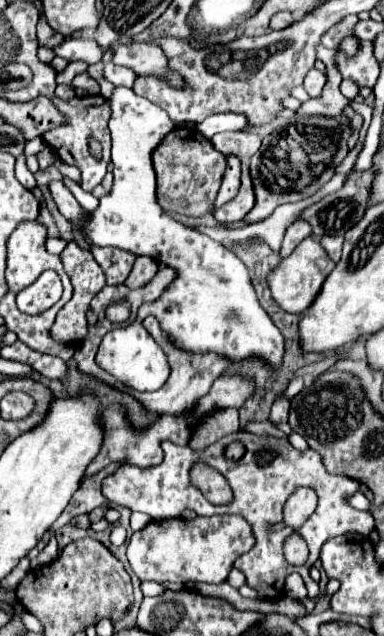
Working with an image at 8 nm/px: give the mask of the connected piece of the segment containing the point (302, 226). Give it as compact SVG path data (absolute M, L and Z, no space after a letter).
M296 220L288 230L286 230L286 236L284 236L284 242L282 242L282 248L280 248L280 256L284 258L286 254L290 254L294 250L294 246L304 240L306 236L310 236L312 230L310 230L310 224L306 220Z

